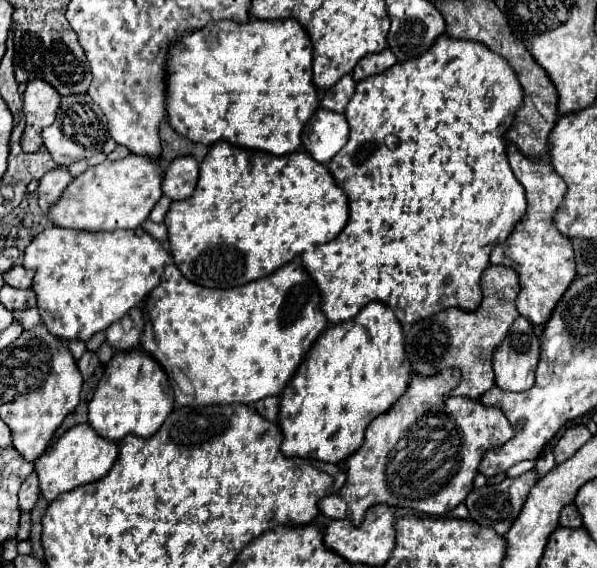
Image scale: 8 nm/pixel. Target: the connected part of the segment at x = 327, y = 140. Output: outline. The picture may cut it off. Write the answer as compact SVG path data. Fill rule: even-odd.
M319 107L305 125L305 131L301 133L301 143L307 153L313 155L313 159L317 159L321 165L327 165L329 159L337 155L347 143L347 137L349 125L345 117Z

